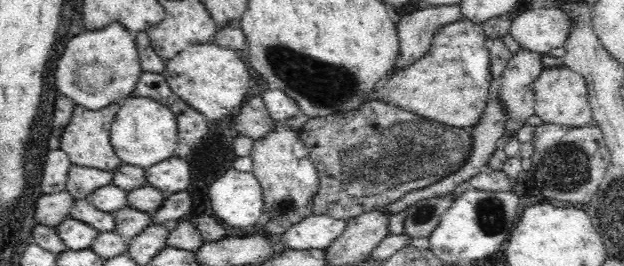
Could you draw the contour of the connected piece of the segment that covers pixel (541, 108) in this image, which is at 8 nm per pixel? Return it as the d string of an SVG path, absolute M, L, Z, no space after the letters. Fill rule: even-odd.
M565 65L546 67L534 81L532 91L535 98L534 115L539 116L544 124L582 128L593 123L586 78L570 67Z

